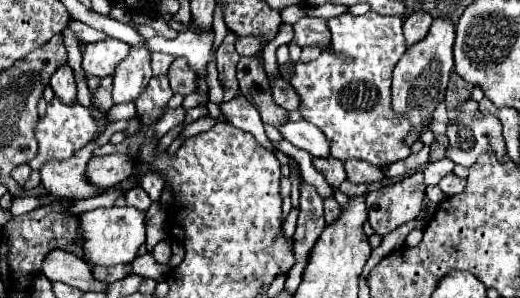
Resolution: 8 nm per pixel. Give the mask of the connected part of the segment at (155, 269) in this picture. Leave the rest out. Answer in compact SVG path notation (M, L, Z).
M147 252L143 256L137 256L131 263L131 274L137 274L143 277L149 277L157 281L166 279L168 269L154 262L154 257L151 252Z

